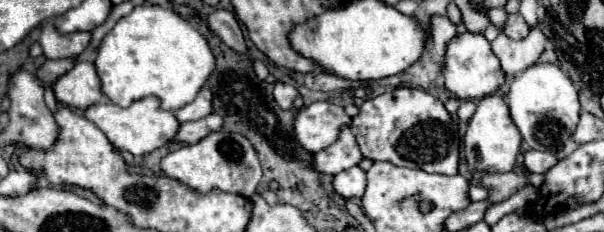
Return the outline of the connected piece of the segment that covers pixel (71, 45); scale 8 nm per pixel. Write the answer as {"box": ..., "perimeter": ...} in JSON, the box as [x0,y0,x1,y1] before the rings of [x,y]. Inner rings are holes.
{"box":[40,23,90,59],"perimeter":[[[44,23],[40,33],[40,45],[48,59],[60,59],[60,57],[78,57],[86,45],[90,43],[88,31],[74,31],[74,33],[60,33],[56,25]]]}

